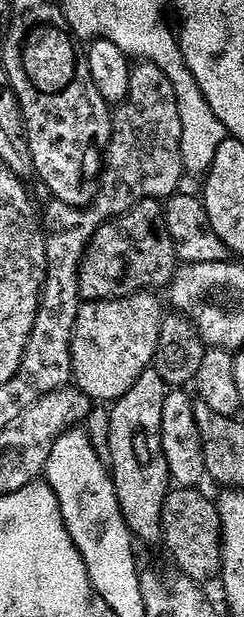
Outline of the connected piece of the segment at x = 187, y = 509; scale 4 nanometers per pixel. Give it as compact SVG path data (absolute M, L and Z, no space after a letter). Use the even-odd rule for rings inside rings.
M174 486L165 494L161 510L161 537L171 558L177 562L176 570L188 579L206 581L221 569L221 522L216 502L197 487Z

